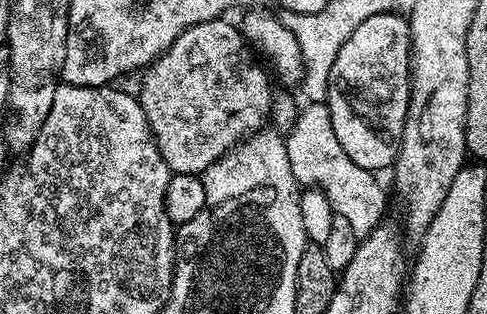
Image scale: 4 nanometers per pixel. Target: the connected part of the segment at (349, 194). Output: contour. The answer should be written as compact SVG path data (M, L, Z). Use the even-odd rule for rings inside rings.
M314 101L304 105L296 118L295 126L286 136L288 157L291 163L291 172L295 175L298 184L307 188L320 189L326 196L334 215L347 216L349 223L354 227L355 236L365 239L371 230L380 225L386 216L387 196L380 182L375 178L376 173L363 168L348 157L346 150L339 143L335 135L335 128L331 125L330 108L328 103Z

